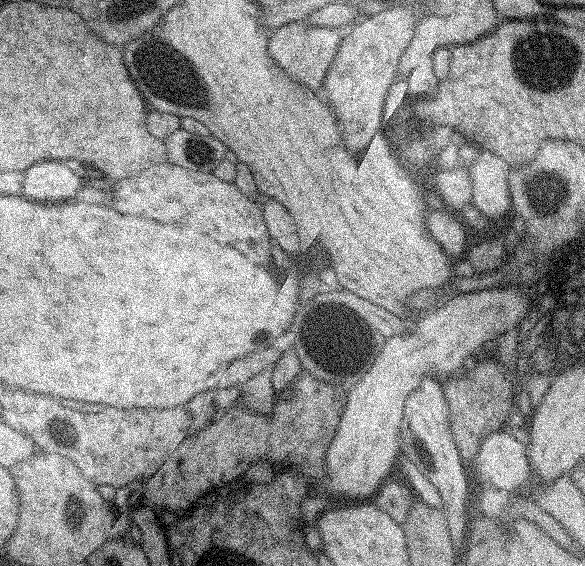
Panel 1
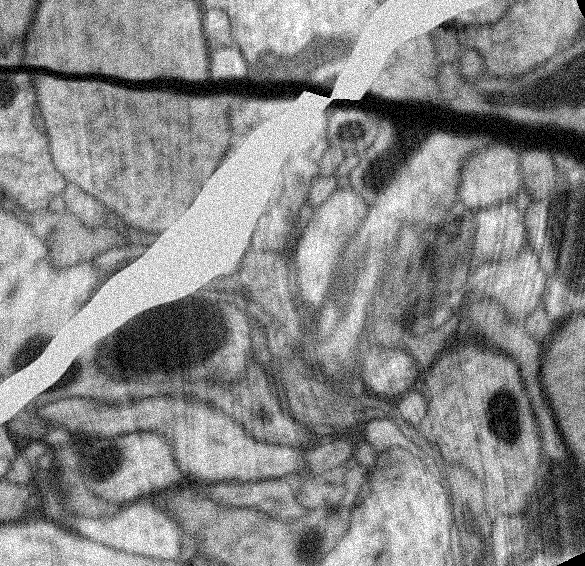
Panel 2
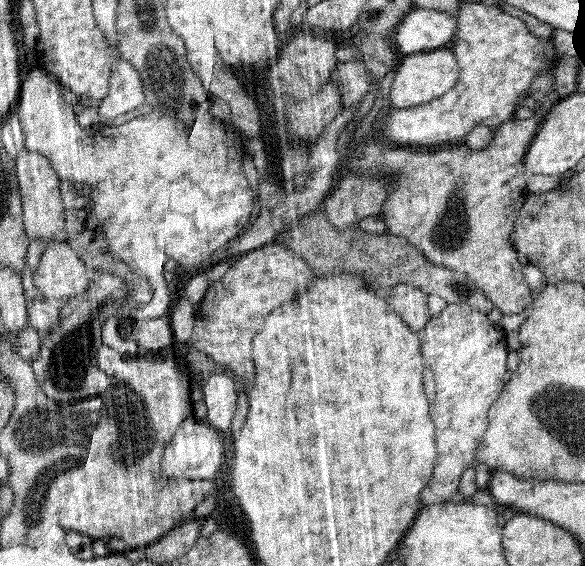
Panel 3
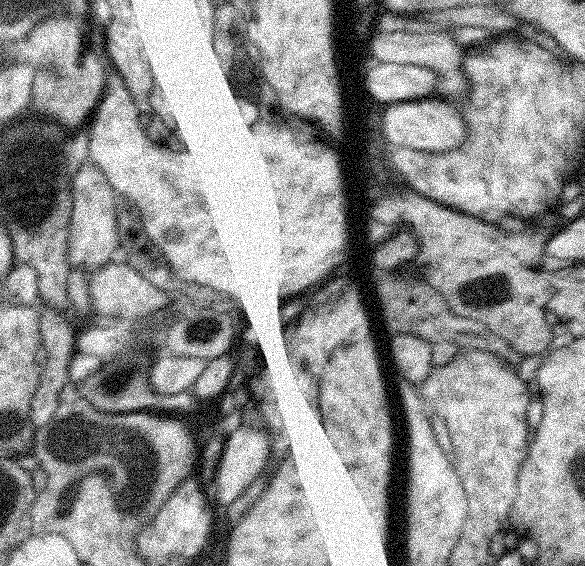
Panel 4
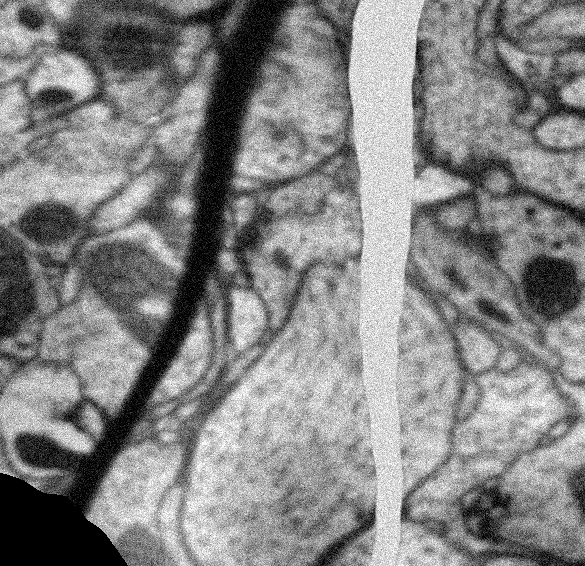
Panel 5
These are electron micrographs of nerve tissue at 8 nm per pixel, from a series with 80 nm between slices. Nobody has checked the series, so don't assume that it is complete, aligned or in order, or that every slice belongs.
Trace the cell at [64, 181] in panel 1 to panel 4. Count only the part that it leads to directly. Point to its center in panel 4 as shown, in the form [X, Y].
[242, 460]

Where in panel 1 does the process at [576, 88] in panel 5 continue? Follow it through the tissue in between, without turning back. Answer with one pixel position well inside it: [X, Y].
[503, 462]

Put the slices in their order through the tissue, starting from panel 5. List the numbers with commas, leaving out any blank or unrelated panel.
5, 4, 3, 2, 1

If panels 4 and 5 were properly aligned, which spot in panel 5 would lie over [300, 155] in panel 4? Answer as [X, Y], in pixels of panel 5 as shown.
[302, 40]

